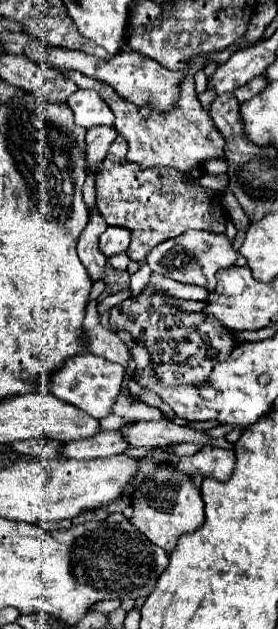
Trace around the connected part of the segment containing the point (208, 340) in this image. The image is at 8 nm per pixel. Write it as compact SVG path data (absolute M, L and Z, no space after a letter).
M145 289L137 299L125 299L123 303L115 305L111 309L111 329L113 331L123 329L137 341L145 341L147 349L151 353L153 371L161 377L161 383L169 385L169 387L171 385L201 385L201 383L205 383L211 369L215 367L215 363L225 361L229 357L229 353L233 351L233 347L239 345L231 337L231 331L225 329L217 319L207 317L205 313L183 313L183 311L167 305L163 295L153 293L151 289Z

